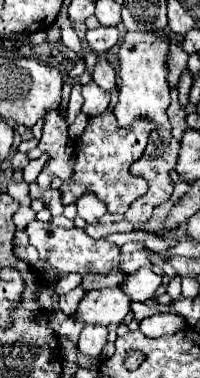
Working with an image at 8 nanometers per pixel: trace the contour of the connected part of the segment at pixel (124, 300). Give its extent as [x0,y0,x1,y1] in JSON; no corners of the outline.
[75,286,133,328]

